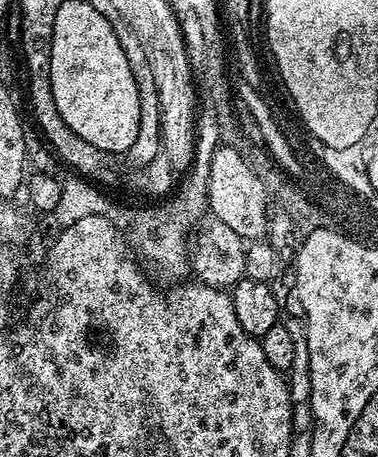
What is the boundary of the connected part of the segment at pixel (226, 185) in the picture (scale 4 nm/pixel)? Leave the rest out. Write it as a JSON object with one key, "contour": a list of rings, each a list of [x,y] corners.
{"contour":[[[231,145],[215,148],[208,166],[208,211],[211,218],[222,221],[238,237],[246,241],[260,241],[268,231],[268,203],[270,196],[263,181],[238,157],[238,149]]]}

